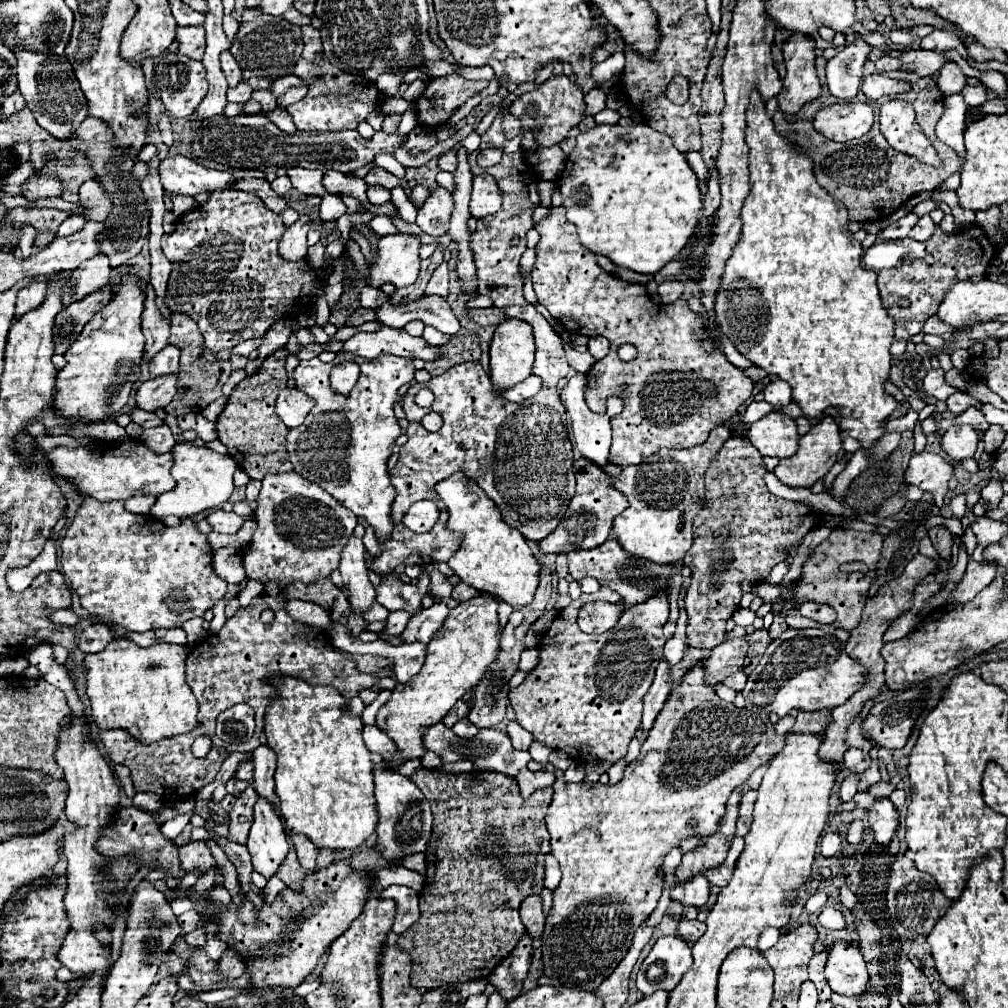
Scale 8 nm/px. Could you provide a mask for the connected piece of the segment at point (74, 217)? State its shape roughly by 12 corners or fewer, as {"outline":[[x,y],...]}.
{"outline":[[78,213],[58,227],[58,235],[72,235],[86,223]]}

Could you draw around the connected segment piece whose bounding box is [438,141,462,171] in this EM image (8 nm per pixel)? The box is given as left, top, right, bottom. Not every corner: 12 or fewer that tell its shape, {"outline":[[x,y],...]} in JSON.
{"outline":[[462,141],[438,157],[438,167],[444,171],[456,169],[456,151]]}

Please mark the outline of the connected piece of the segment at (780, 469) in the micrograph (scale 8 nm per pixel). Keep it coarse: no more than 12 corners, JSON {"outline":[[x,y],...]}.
{"outline":[[826,415],[800,437],[774,475],[790,487],[822,479],[842,449]]}

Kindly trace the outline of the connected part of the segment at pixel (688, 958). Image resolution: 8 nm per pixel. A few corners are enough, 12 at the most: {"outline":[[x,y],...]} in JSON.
{"outline":[[660,937],[638,969],[644,995],[672,991],[692,969],[682,937]]}

